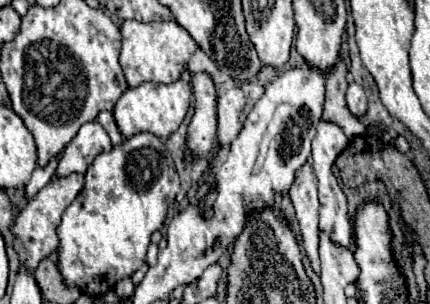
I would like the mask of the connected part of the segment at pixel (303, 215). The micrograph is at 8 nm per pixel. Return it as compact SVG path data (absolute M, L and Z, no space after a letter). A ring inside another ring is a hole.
M310 160L296 172L296 180L288 190L292 204L296 208L296 218L300 222L300 232L304 238L304 248L308 260L316 272L320 272L318 260L318 192L316 192L316 176L312 172Z

